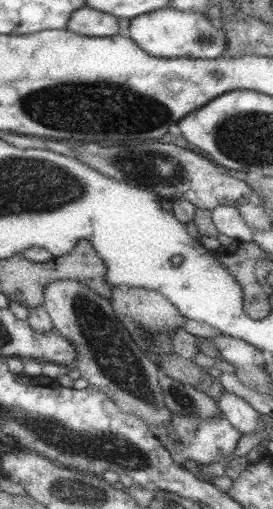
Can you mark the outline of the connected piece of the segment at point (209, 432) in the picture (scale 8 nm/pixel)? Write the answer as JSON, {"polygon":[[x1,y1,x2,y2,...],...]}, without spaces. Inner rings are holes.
{"polygon":[[173,413,167,426,150,426,149,428,170,452,174,463,179,466,183,466,186,461,196,461,203,465,214,463,219,459,227,459,234,453,238,440,243,436,239,429,222,416,211,420,199,420]]}

